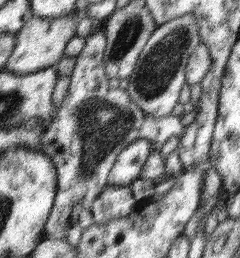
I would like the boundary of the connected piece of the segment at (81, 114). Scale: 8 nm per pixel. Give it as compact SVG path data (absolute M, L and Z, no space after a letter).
M104 31L89 34L84 49L76 56L70 75L70 85L56 115L42 136L39 151L45 153L58 167L58 191L52 213L44 224L47 239L62 239L70 227L78 223L82 209L88 209L106 190L108 171L113 169L118 155L137 139L149 139L157 146L170 138L182 138L186 125L174 114L154 119L130 97L128 91L110 89L108 73L104 70L105 49L108 45Z

